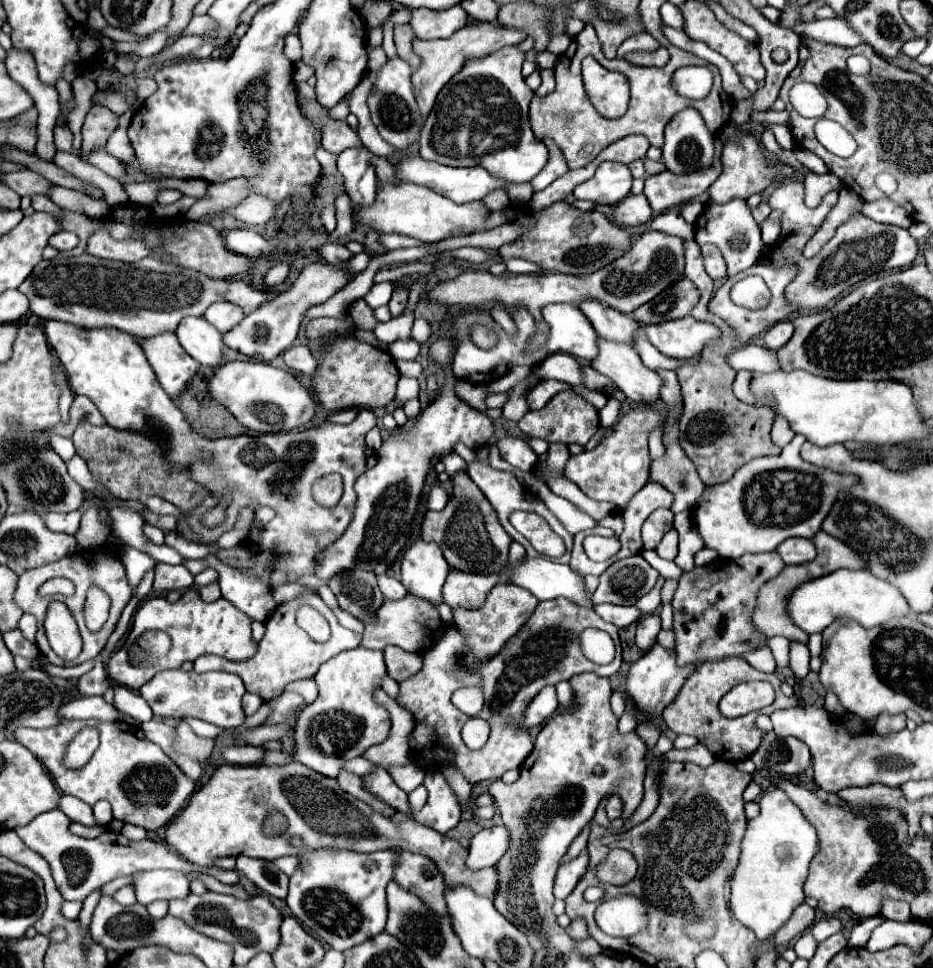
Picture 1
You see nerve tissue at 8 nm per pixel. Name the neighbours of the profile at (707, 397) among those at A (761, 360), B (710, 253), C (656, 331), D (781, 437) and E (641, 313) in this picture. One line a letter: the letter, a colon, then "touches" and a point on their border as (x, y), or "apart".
A: touches (726, 360)
B: touches (704, 266)
C: touches (710, 323)
D: touches (771, 437)
E: touches (697, 292)

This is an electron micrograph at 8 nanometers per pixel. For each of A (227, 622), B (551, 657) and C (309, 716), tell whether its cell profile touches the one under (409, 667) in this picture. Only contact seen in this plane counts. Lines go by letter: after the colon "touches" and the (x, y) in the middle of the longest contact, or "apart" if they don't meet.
A: apart
B: touches (417, 671)
C: touches (384, 661)

